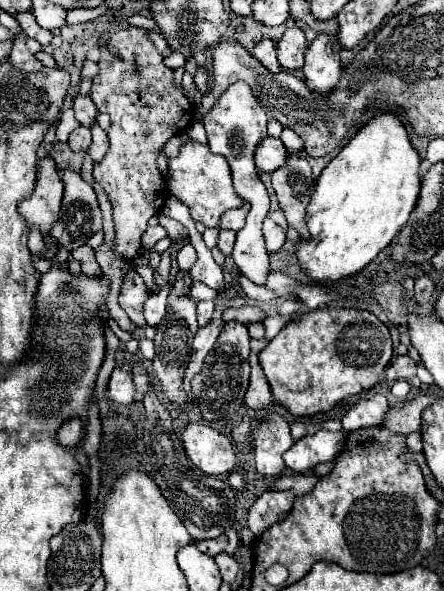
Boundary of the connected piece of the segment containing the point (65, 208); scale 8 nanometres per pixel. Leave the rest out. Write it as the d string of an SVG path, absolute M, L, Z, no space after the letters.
M63 169L61 171L61 179L63 179L63 185L65 185L65 193L63 193L63 201L61 201L59 219L53 225L53 229L49 231L49 235L61 247L65 247L71 253L77 247L85 245L101 229L101 211L99 211L99 205L97 205L97 197L95 197L93 187L89 183L85 183L79 173L75 173L71 169Z

